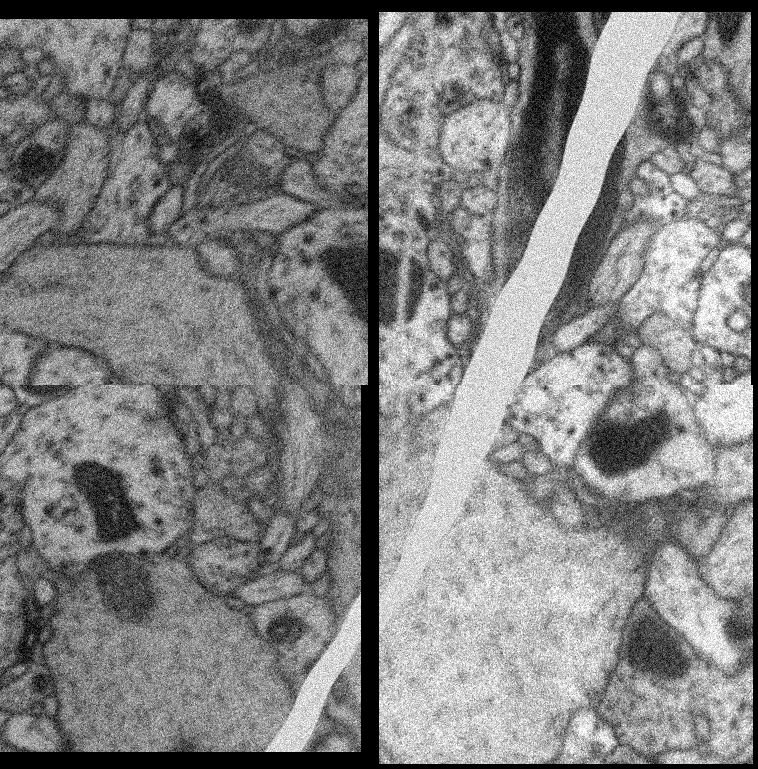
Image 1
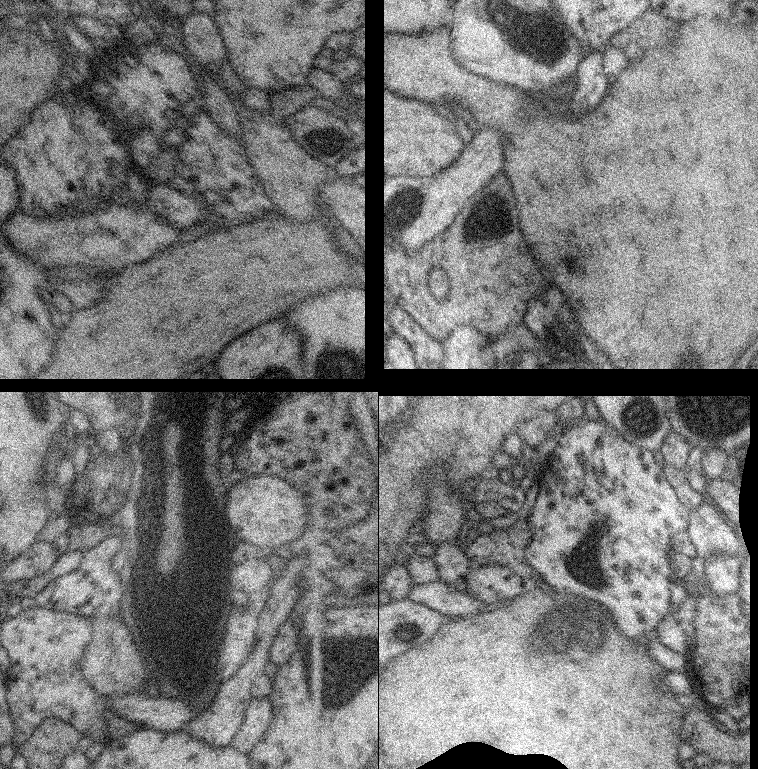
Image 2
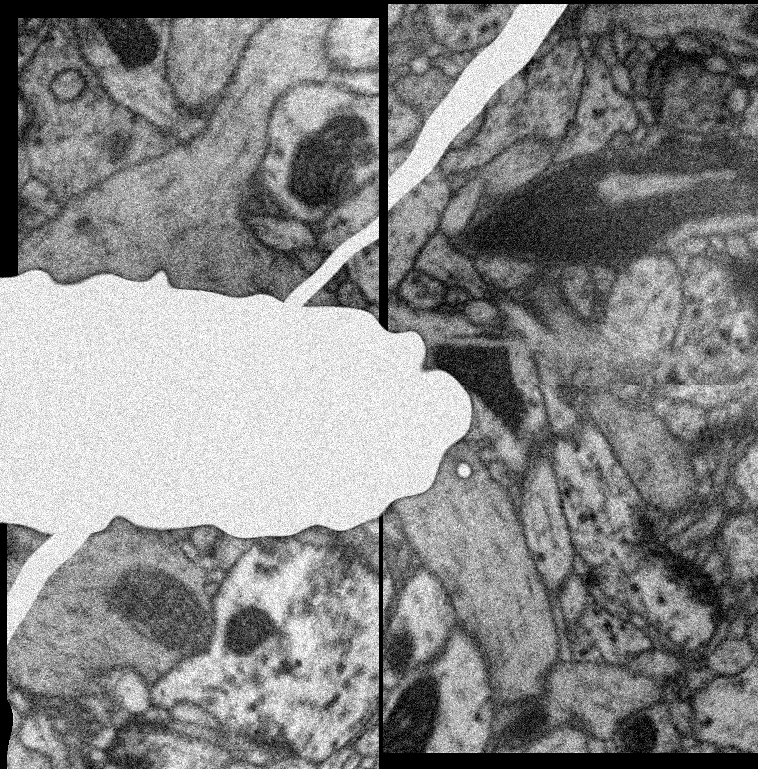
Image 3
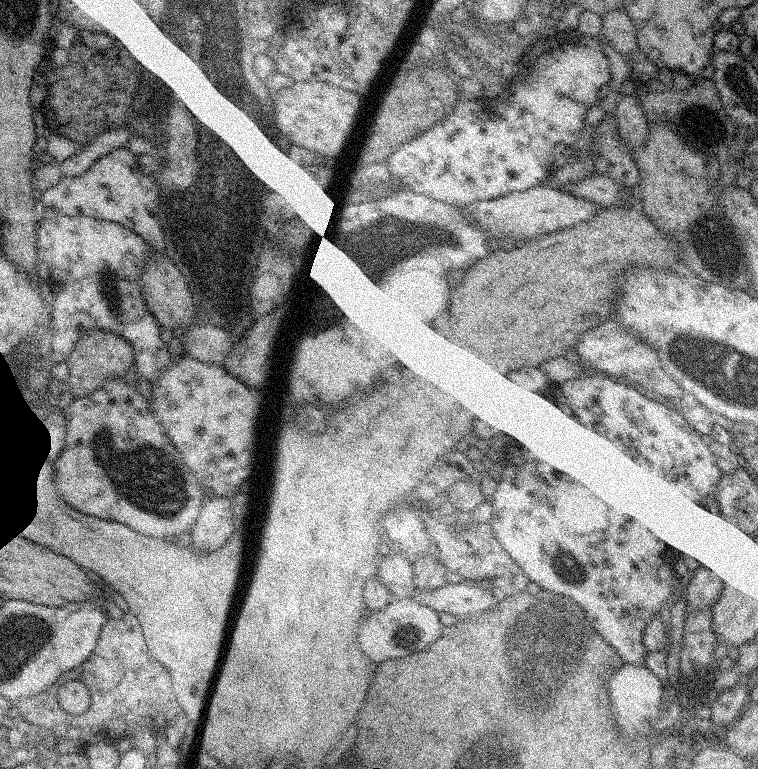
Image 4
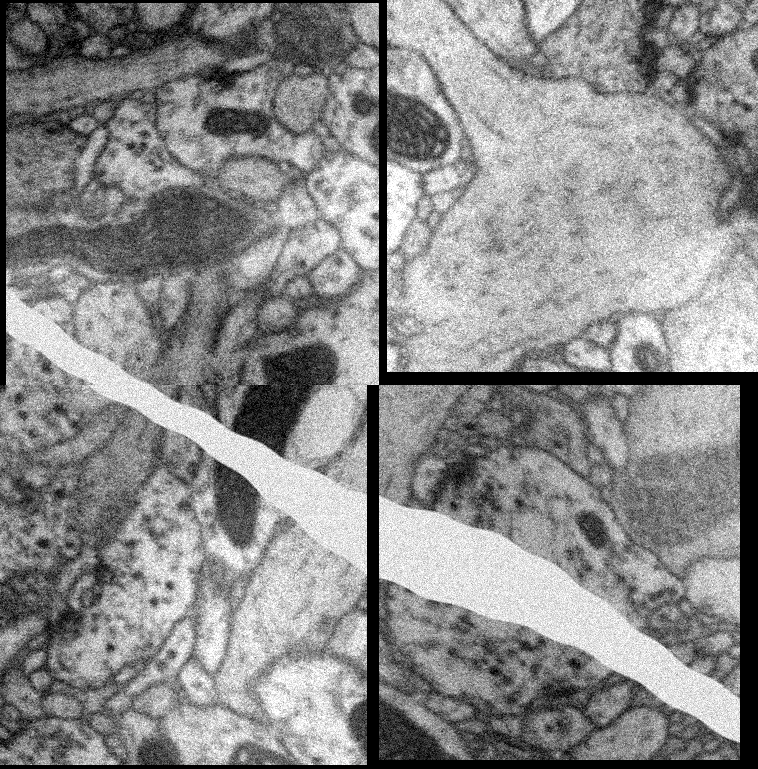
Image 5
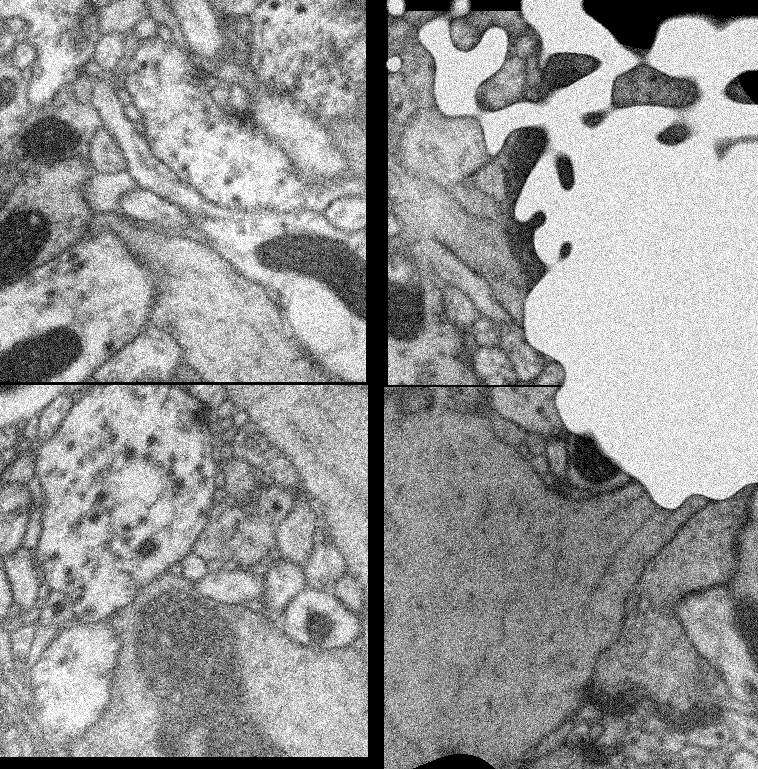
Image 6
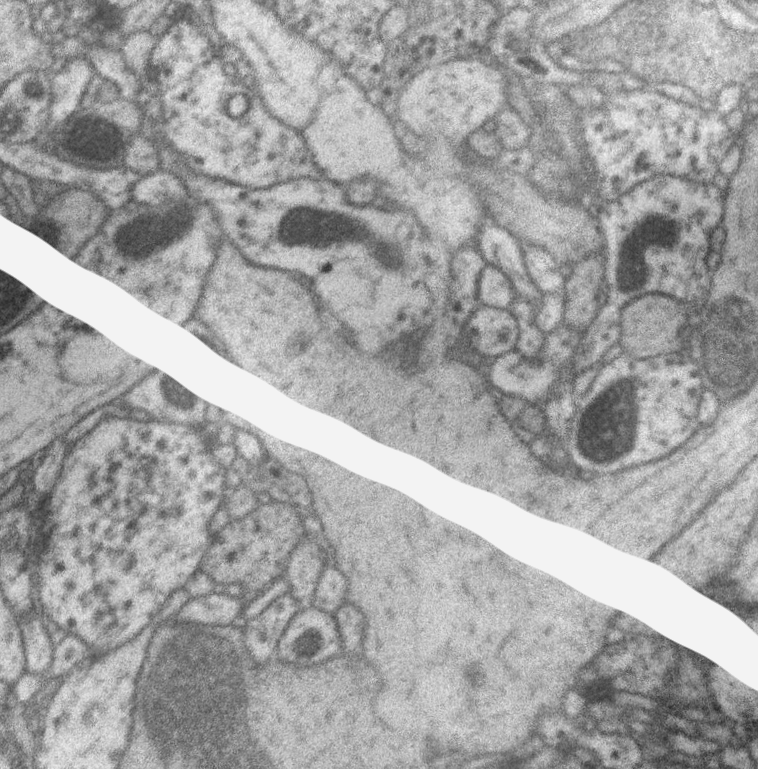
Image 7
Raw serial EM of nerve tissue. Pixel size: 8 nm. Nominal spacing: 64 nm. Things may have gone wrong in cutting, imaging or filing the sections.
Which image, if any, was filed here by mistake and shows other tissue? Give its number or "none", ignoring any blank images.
none

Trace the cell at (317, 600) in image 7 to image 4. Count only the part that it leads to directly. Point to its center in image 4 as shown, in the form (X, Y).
(394, 573)

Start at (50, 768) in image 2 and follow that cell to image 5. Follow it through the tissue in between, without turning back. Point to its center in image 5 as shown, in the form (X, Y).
(298, 100)

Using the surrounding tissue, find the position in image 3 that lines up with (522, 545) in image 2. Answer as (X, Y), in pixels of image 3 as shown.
(258, 544)

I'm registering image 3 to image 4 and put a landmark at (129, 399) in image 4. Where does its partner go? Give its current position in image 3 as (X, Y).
(394, 136)

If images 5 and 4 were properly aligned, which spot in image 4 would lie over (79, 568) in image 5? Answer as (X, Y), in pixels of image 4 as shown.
(474, 80)

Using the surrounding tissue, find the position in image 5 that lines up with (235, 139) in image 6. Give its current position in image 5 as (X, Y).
(128, 581)

